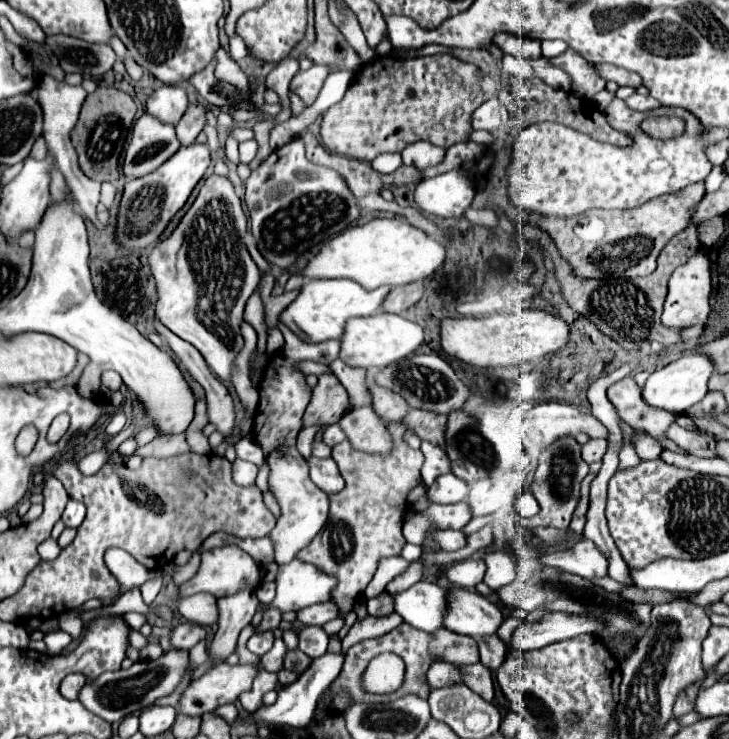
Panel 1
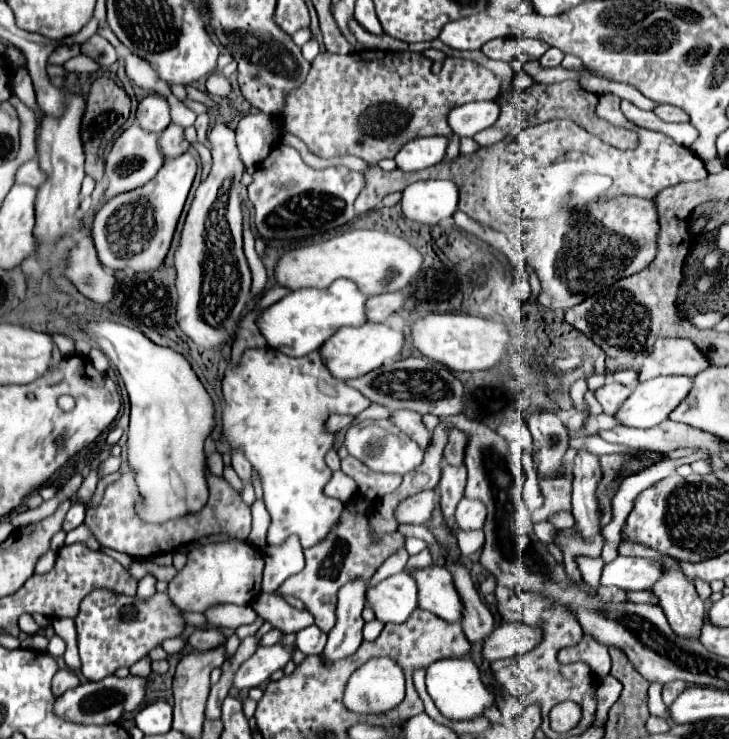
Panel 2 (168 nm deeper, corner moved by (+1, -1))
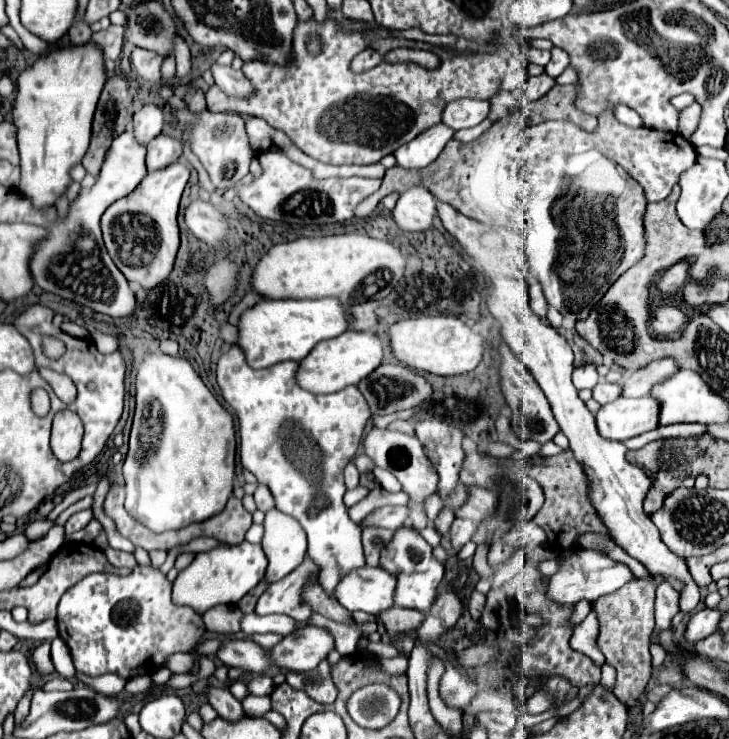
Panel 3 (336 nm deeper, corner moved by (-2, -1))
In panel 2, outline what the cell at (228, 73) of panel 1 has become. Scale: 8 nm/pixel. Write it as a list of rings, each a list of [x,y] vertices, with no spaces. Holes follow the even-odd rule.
[[[212,74],[208,80],[206,80],[206,90],[208,94],[212,96],[220,96],[220,98],[226,98],[234,88],[230,84],[230,78],[226,74]]]

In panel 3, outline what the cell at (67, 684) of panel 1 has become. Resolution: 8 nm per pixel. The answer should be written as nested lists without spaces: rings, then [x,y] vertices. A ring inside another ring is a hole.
[[[55,676],[55,680],[49,680],[49,682],[43,686],[43,690],[73,690],[73,682]]]

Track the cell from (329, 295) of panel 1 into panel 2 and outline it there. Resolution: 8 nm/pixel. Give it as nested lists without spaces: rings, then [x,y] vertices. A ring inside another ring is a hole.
[[[346,278],[332,282],[328,288],[302,288],[284,296],[280,302],[262,310],[258,320],[260,332],[264,334],[268,346],[276,350],[284,350],[284,354],[304,356],[312,350],[318,350],[330,336],[334,336],[342,326],[360,326],[366,322],[364,306],[368,296],[360,292],[360,288]]]

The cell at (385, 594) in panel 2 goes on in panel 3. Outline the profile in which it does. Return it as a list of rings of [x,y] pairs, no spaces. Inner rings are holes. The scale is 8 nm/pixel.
[[[355,568],[345,574],[335,586],[335,598],[347,610],[363,610],[379,616],[381,610],[395,606],[393,602],[395,576],[387,574],[383,568]]]

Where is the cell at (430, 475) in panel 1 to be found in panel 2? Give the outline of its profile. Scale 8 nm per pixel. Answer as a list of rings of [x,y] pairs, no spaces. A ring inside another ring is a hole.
[[[444,464],[440,482],[436,486],[436,490],[442,496],[442,516],[452,530],[458,530],[454,510],[456,510],[456,504],[460,502],[460,498],[464,496],[464,478],[466,478],[464,466]]]

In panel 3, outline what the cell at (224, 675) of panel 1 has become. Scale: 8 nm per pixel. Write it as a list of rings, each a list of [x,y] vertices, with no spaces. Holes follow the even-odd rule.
[[[303,626],[271,648],[271,660],[277,668],[307,672],[317,668],[333,648],[335,638],[327,628]]]

